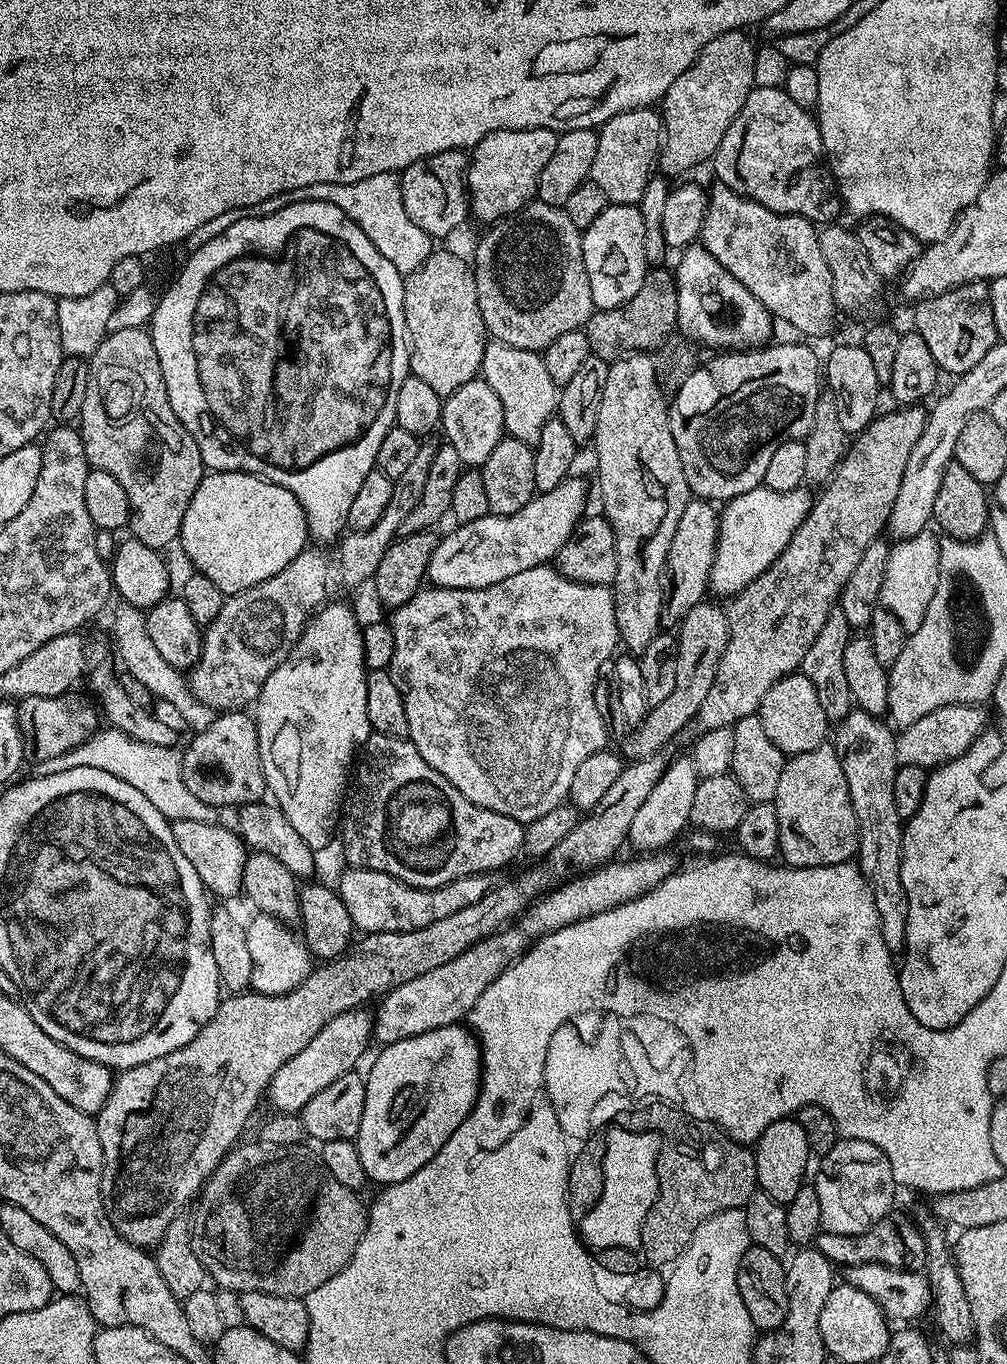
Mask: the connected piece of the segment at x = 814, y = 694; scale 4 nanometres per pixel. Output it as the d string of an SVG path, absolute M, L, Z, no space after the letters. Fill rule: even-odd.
M800 670L783 676L774 682L774 686L770 686L770 690L766 690L766 698L762 698L758 715L770 742L774 742L774 746L778 746L778 750L782 750L788 758L814 750L830 736L830 722L818 702L818 690L814 690L812 679Z

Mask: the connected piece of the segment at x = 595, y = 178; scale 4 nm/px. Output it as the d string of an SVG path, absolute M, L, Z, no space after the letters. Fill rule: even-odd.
M655 107L626 110L622 114L614 114L614 118L610 118L606 123L600 125L598 151L594 154L594 166L590 180L591 183L599 186L602 194L606 194L609 204L639 205L648 181L652 179L654 169L657 167L663 136L664 121L661 113Z

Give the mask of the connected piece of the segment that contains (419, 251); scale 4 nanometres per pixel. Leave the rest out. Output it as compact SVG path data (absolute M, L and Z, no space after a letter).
M383 172L374 174L374 178L362 178L362 182L353 184L311 184L298 190L290 190L282 194L274 194L274 198L266 198L266 202L258 202L260 208L246 206L247 218L258 218L266 214L274 214L274 210L282 210L282 206L290 206L294 202L317 200L330 202L338 206L352 221L378 246L378 254L390 258L394 266L402 274L414 271L434 251L433 237L428 236L419 226L410 222L410 214L406 214L406 206L402 206L402 190L397 173Z

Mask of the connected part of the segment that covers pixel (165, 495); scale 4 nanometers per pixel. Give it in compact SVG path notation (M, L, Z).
M141 327L109 332L97 346L96 352L90 357L88 381L86 382L86 402L82 402L82 410L78 417L78 431L84 440L84 453L89 465L95 470L106 470L106 474L114 474L114 478L118 478L122 490L126 490L126 498L130 502L132 511L128 519L128 528L135 540L157 550L164 550L167 544L175 545L180 539L182 518L186 518L186 506L190 506L190 498L194 498L194 490L198 490L200 481L206 475L206 469L202 462L202 454L198 450L198 442L194 442L194 438L182 426L182 422L178 422L178 418L170 406L170 398L166 394L166 382L162 378L162 366L158 362L158 350L154 350L151 331Z

